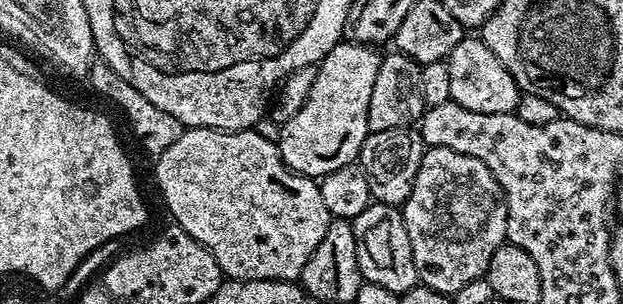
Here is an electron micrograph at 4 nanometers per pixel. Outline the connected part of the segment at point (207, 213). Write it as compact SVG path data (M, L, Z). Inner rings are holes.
M184 128L183 133L164 153L158 154L155 165L155 181L159 184L159 193L163 196L163 201L167 204L167 209L171 212L170 220L174 224L181 226L186 233L193 235L197 243L204 245L217 259L221 267L224 278L233 281L295 281L302 278L305 263L309 261L309 256L317 249L317 244L321 243L322 236L325 235L328 223L331 222L332 215L322 202L321 191L318 182L311 177L302 177L289 168L283 157L279 153L278 144L267 137L262 137L255 129L240 129L238 131L228 131L225 129L192 129Z

